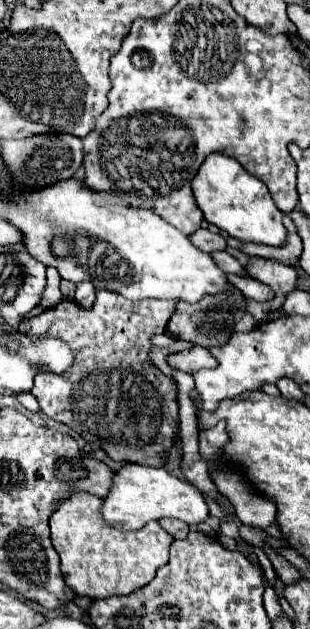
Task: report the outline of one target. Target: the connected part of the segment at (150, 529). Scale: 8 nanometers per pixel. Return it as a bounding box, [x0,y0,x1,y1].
[49,494,173,600]

